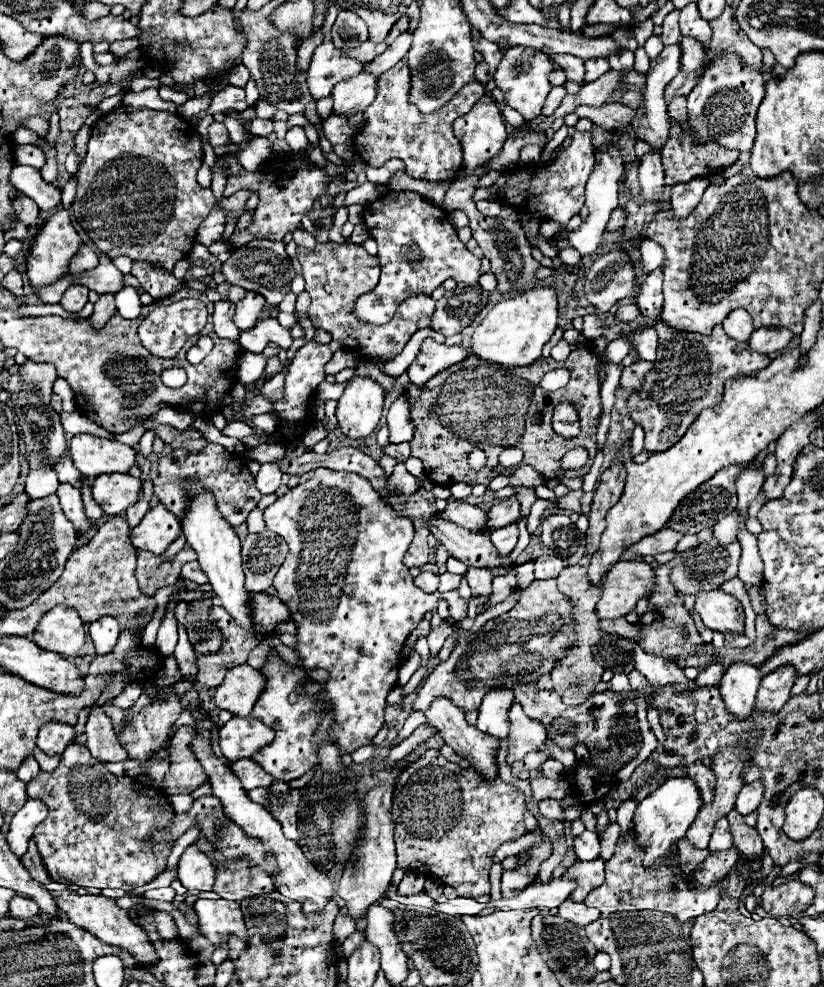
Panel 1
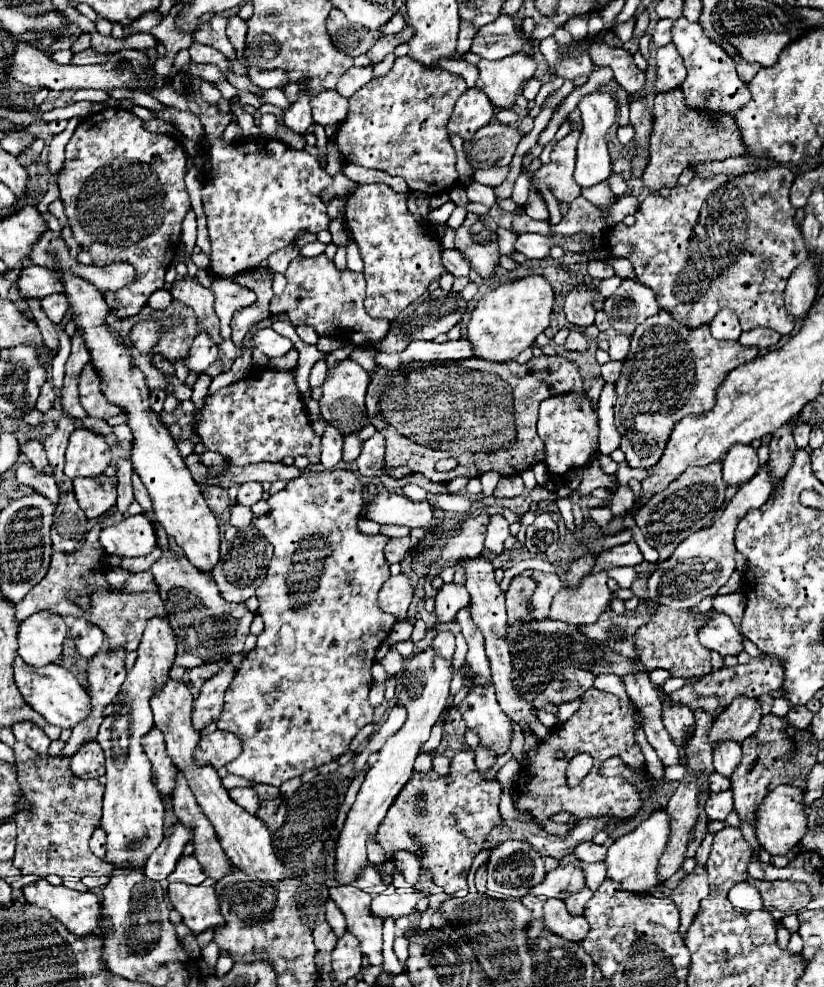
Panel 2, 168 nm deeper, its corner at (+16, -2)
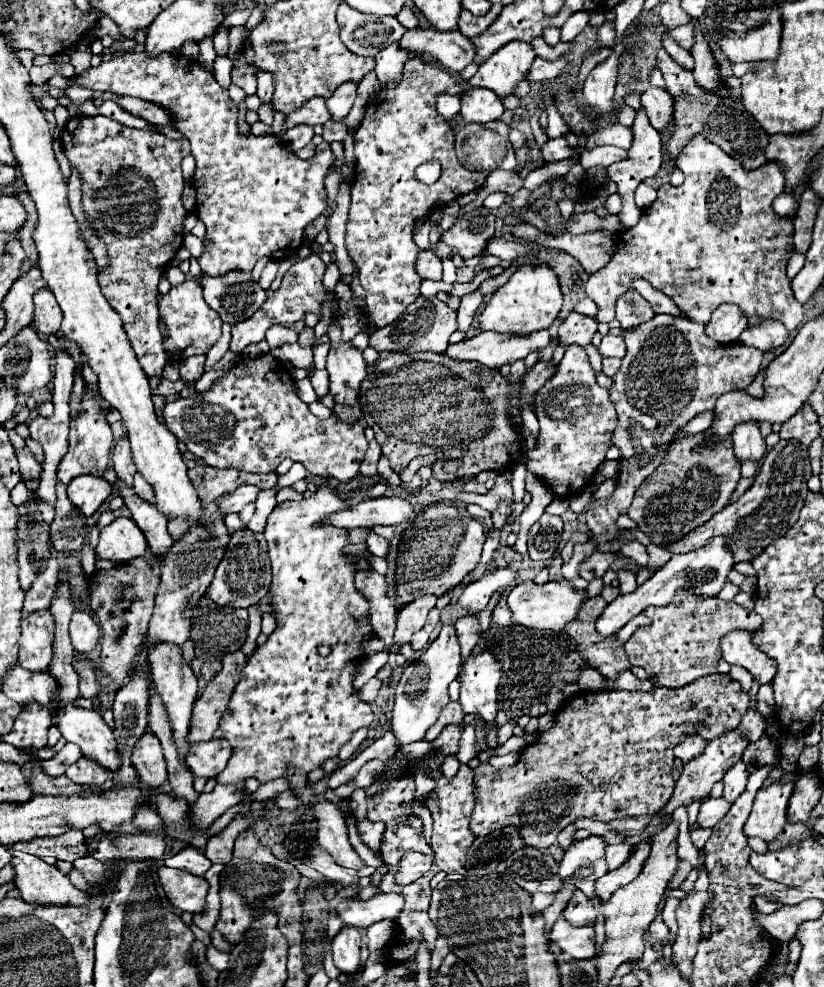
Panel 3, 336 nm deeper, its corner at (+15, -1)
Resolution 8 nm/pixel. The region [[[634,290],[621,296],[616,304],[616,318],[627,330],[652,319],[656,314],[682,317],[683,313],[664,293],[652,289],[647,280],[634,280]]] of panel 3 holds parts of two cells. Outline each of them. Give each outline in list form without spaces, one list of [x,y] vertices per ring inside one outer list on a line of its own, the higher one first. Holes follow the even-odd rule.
[[[634,280],[634,290],[638,291],[645,300],[651,304],[651,309],[656,314],[667,314],[674,317],[682,317],[683,313],[664,293],[652,289],[647,280]]]
[[[636,290],[628,291],[617,301],[615,319],[619,320],[623,330],[646,323],[654,315],[656,313],[651,309],[651,304]]]

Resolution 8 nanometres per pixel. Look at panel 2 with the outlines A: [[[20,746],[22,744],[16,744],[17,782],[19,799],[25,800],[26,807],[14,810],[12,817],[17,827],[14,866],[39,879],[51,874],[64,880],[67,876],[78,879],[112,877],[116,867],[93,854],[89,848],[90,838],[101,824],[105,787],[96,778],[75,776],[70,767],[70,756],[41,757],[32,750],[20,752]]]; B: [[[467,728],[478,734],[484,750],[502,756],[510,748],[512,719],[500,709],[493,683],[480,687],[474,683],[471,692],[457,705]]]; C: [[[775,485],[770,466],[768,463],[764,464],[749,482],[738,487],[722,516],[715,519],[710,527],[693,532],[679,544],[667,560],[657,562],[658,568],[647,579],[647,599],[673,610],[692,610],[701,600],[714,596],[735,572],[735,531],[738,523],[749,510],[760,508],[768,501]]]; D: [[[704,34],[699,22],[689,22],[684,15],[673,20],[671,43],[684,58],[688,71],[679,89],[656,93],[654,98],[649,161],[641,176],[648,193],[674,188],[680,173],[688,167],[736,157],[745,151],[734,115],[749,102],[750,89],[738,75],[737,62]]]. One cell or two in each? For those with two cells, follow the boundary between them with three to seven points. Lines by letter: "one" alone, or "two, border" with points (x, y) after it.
A: one
B: one
C: one
D: two, border (679, 89), (683, 102), (689, 108), (709, 115), (724, 113), (733, 116)

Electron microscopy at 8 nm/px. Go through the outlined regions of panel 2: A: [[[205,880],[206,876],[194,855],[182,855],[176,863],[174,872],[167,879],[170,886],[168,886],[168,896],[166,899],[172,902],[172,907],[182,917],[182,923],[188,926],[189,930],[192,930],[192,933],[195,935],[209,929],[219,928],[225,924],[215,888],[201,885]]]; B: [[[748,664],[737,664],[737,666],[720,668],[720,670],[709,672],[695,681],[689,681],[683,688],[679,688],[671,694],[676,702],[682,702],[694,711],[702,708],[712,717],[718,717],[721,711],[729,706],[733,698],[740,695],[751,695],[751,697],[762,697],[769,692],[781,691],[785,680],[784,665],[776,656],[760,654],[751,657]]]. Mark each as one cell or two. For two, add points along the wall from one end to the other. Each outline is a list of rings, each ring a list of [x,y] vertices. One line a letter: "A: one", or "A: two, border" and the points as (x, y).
A: two, border (169, 884), (181, 881), (191, 885), (200, 885)
B: one

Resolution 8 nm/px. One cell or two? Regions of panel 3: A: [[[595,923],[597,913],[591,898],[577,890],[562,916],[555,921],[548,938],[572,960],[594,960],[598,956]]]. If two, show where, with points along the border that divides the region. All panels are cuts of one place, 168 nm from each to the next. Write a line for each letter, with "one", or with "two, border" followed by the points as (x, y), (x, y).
A: two, border (561, 916), (574, 926), (592, 926)

